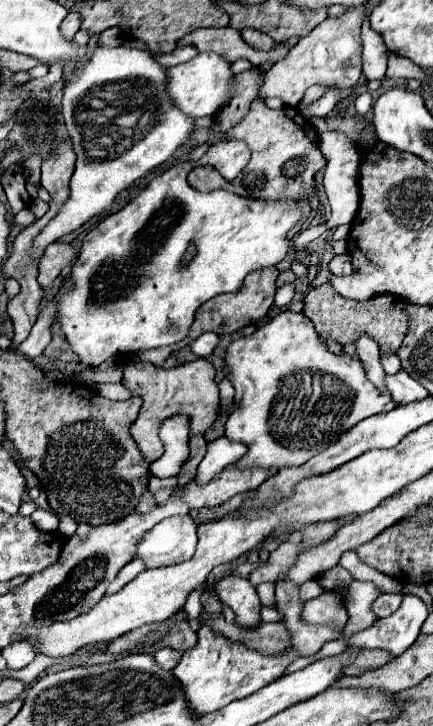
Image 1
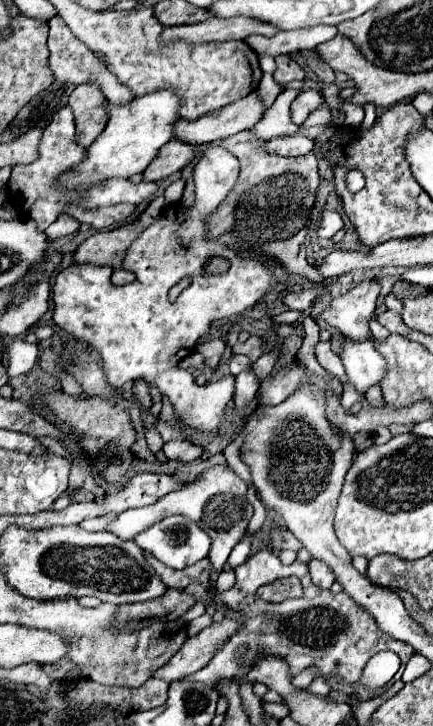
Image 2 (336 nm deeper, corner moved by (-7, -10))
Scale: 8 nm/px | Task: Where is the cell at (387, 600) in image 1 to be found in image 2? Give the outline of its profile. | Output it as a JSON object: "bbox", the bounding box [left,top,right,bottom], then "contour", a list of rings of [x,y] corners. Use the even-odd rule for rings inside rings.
{"bbox":[292,668,314,688],"contour":[[[306,668],[304,672],[300,672],[300,674],[292,680],[292,684],[294,684],[294,688],[308,688],[310,682],[312,682],[312,678],[314,678],[314,668]]]}

